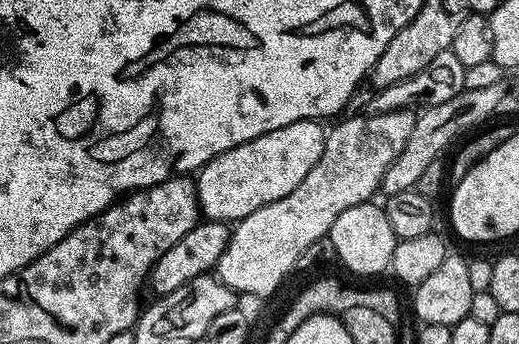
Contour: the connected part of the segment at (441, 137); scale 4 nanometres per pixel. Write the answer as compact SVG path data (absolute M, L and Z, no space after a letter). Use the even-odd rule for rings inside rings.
M502 84L484 87L478 89L478 91L469 91L464 88L459 94L454 95L453 99L448 99L445 103L437 103L436 106L424 108L415 118L415 126L413 131L409 131L409 140L405 143L401 155L397 155L397 159L389 167L389 171L385 171L381 186L382 192L387 197L392 197L401 191L416 188L420 184L418 181L430 171L431 164L447 148L450 150L468 131L492 120L490 117L494 115L495 108L503 101L503 88ZM474 125L479 126L474 127ZM466 129L471 130L466 131Z

